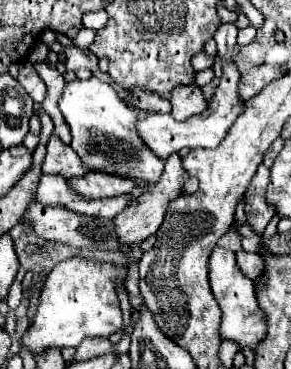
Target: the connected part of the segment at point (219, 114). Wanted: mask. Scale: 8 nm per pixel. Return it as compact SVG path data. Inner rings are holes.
M235 22L231 24L221 24L215 32L215 42L219 48L219 58L221 58L221 66L223 66L223 76L221 82L213 94L213 98L209 100L209 108L205 112L201 112L199 116L191 116L191 120L185 122L177 122L173 120L171 114L141 114L137 120L137 132L143 138L143 142L159 156L159 158L167 158L173 152L179 152L181 148L215 148L219 146L219 142L227 136L231 124L237 120L237 116L243 112L245 108L245 100L241 98L237 84L241 80L241 74L235 66L235 62L231 60L231 40L237 40L239 28L235 26Z

